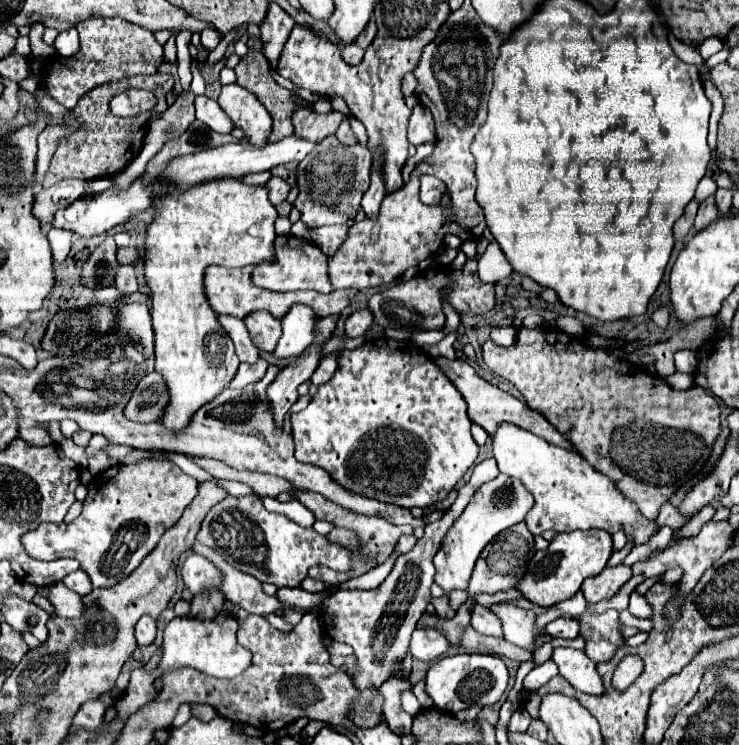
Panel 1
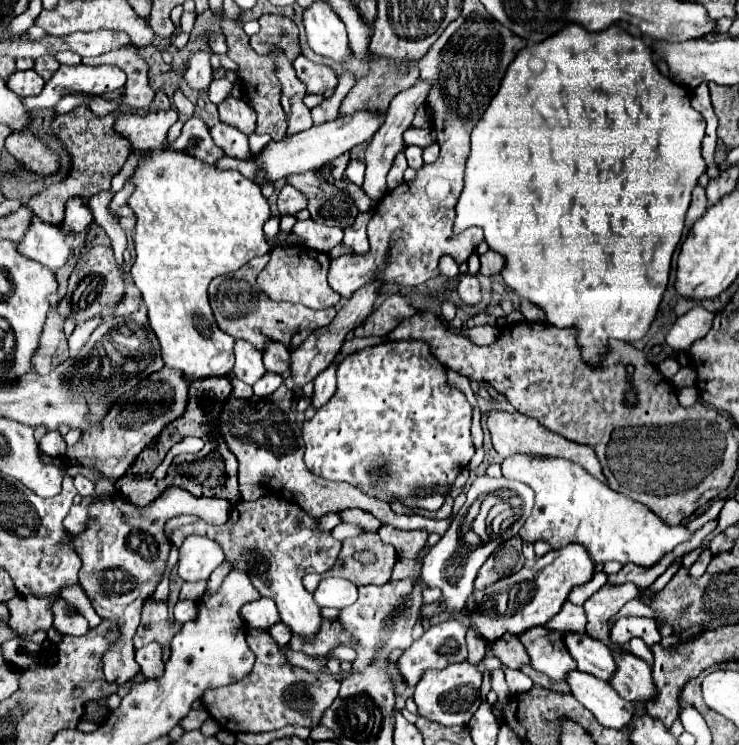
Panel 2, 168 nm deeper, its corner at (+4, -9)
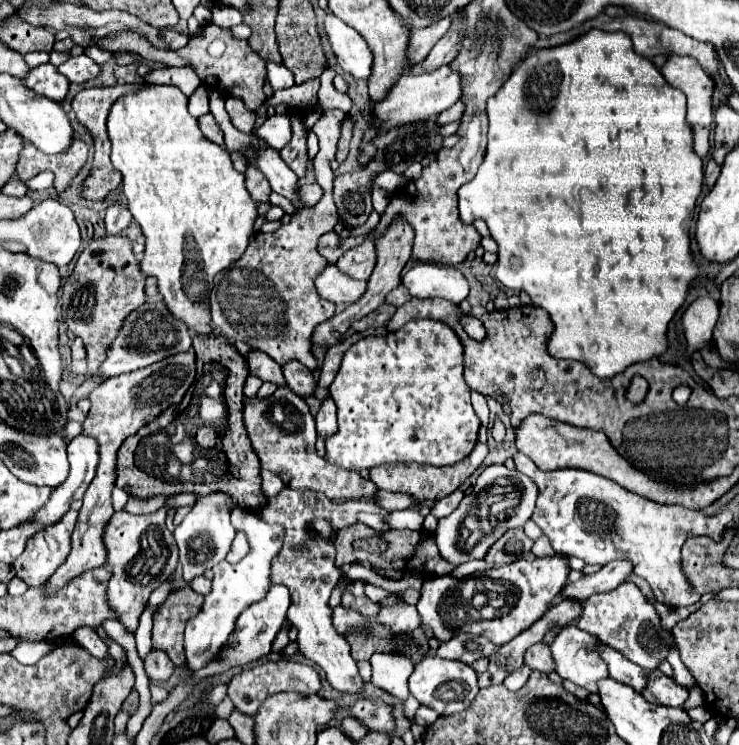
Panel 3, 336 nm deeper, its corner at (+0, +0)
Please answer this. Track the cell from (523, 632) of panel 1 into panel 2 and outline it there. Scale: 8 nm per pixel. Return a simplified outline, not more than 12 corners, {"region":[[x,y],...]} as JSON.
{"region":[[542,628],[518,636],[530,666],[564,680],[576,662],[562,636]]}

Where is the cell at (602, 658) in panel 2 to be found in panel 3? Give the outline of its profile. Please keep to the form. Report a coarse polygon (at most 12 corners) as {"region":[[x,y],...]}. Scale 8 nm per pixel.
{"region":[[600,643],[610,677],[646,689],[648,675],[612,647]]}

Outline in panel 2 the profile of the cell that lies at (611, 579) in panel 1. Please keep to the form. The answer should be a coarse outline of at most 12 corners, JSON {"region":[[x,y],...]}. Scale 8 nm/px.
{"region":[[604,584],[586,602],[586,632],[606,642],[608,620],[638,596],[636,584]]}

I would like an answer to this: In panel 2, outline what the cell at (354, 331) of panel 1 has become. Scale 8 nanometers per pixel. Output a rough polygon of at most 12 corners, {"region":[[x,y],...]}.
{"region":[[332,362],[314,378],[312,404],[316,408],[334,396],[336,368]]}

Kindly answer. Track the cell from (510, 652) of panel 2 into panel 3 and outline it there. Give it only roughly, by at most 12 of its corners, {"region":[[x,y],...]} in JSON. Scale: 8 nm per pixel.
{"region":[[536,643],[524,659],[536,671],[554,673],[550,649]]}

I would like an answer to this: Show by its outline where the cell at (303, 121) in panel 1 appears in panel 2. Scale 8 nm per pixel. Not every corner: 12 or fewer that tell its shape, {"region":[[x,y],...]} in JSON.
{"region":[[372,60],[342,100],[338,116],[386,112],[402,88],[416,84],[416,64],[400,74],[390,60]]}

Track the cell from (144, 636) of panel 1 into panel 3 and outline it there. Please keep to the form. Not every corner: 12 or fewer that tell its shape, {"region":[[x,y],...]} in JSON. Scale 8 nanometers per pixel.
{"region":[[156,649],[146,657],[148,677],[168,681],[174,663]]}

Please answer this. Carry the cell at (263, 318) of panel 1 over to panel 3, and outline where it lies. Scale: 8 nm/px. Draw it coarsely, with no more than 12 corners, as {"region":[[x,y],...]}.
{"region":[[302,363],[282,367],[298,397],[314,395],[318,383]]}

